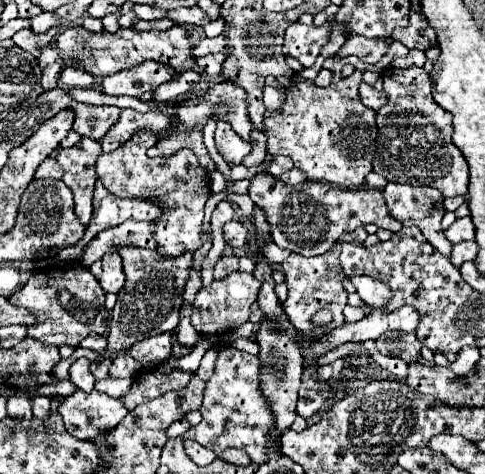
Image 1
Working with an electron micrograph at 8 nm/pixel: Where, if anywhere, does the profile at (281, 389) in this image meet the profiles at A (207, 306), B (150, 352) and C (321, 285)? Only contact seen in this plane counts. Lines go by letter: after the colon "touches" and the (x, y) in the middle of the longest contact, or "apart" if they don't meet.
A: touches (260, 285)
B: apart
C: touches (288, 317)

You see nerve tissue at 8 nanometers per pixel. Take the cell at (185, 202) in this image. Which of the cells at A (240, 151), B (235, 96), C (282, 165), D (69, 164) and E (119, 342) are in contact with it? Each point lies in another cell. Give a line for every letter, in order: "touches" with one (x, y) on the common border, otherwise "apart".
A: apart
B: touches (174, 153)
C: apart
D: touches (95, 166)
E: touches (173, 256)

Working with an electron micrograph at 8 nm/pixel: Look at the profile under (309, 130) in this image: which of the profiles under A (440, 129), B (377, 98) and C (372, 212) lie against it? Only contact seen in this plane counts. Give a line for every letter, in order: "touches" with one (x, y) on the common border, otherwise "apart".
A: touches (374, 141)
B: touches (362, 101)
C: touches (335, 185)

